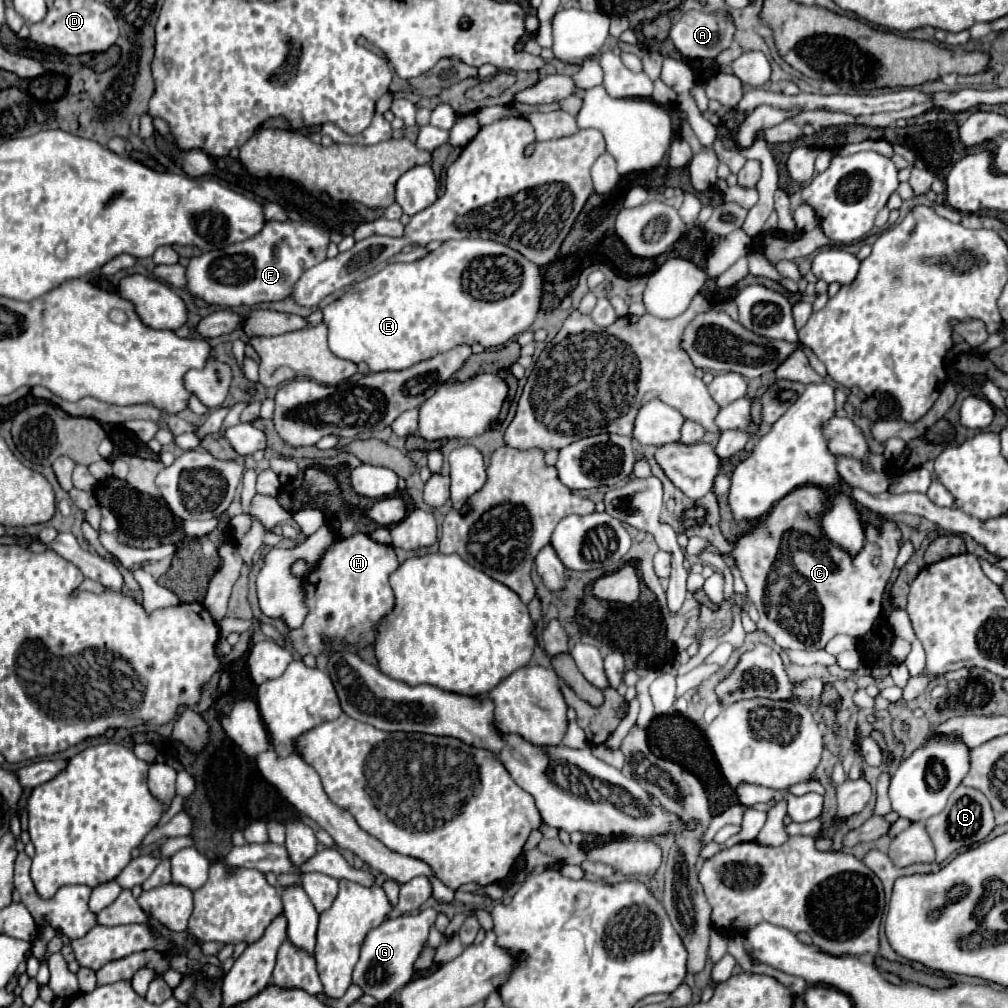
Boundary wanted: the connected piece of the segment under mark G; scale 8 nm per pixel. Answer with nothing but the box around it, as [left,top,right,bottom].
[353,909,435,1003]

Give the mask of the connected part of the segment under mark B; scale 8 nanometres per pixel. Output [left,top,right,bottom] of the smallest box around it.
[925,785,995,863]

